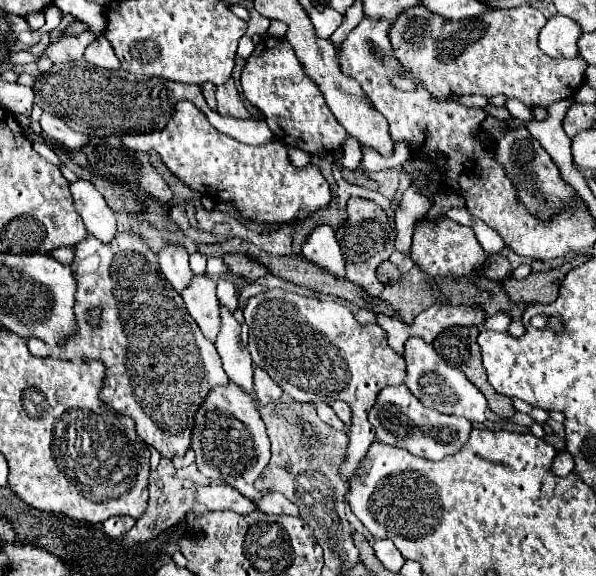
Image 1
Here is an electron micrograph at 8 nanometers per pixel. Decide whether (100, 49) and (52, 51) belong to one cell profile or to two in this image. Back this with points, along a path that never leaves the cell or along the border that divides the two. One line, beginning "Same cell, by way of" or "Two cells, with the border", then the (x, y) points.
Two cells, with the border (84, 59), (84, 53), (87, 49), (87, 46), (89, 46), (91, 42), (94, 42), (97, 39), (98, 35)

